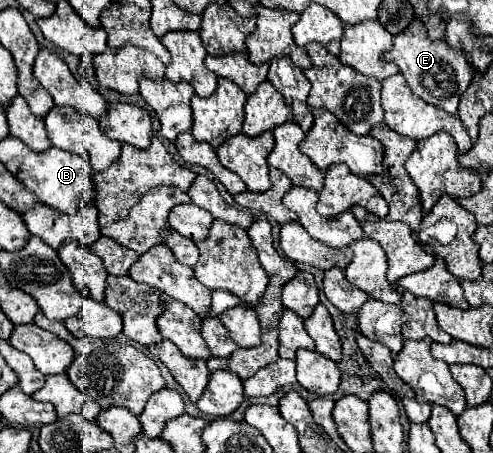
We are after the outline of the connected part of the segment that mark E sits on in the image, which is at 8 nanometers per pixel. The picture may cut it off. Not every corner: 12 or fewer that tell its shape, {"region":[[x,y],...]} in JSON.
{"region":[[414,18],[384,58],[414,94],[456,116],[474,76],[464,52]]}

